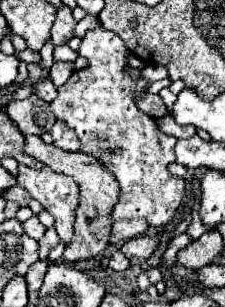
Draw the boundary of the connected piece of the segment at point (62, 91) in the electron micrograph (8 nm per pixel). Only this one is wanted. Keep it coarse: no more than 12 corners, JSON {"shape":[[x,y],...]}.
{"shape":[[100,24],[50,104],[120,182],[112,222],[168,224],[184,180],[176,138],[136,106],[168,76],[138,80],[130,50]]}

